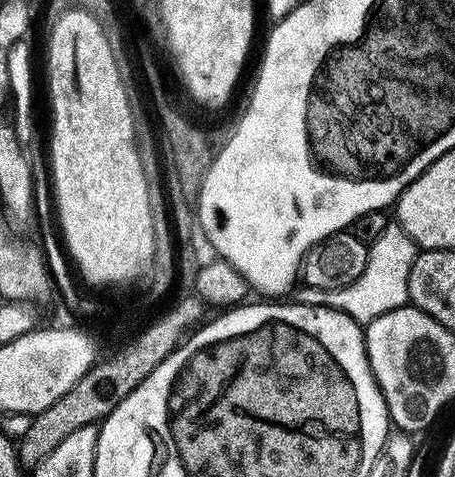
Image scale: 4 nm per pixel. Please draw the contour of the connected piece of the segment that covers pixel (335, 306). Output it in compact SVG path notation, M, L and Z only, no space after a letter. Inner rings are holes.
M391 225L384 229L380 241L369 244L369 248L368 269L364 269L364 277L360 277L356 285L348 285L348 289L313 292L313 306L339 311L358 323L369 325L384 317L384 313L392 313L410 303L408 281L412 277L412 265L416 265L420 254L418 244L412 241L412 237L408 237L408 233L404 233L402 227Z

